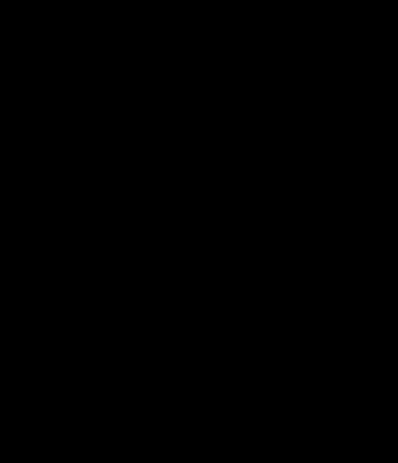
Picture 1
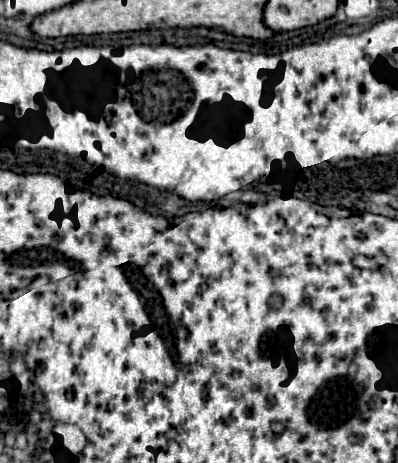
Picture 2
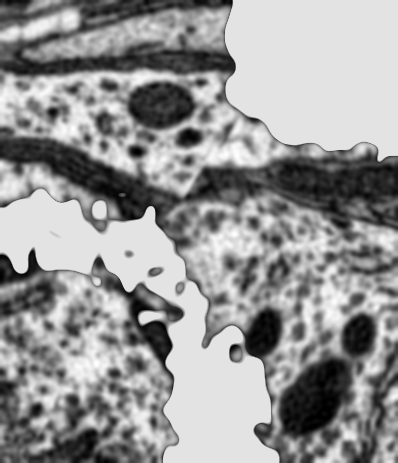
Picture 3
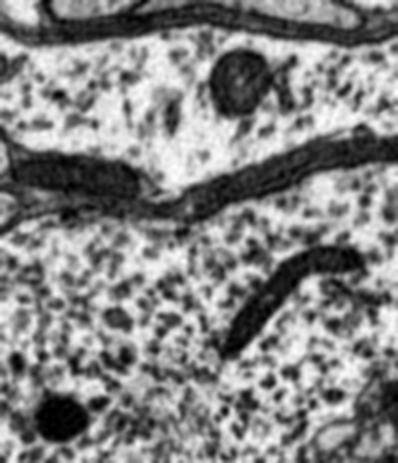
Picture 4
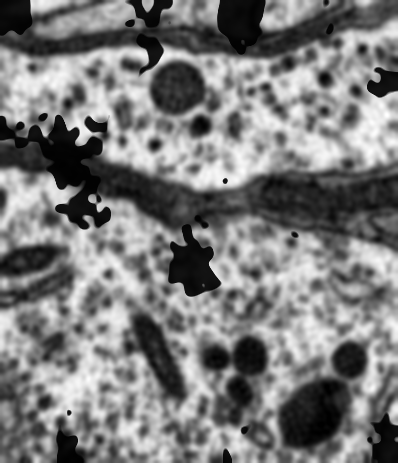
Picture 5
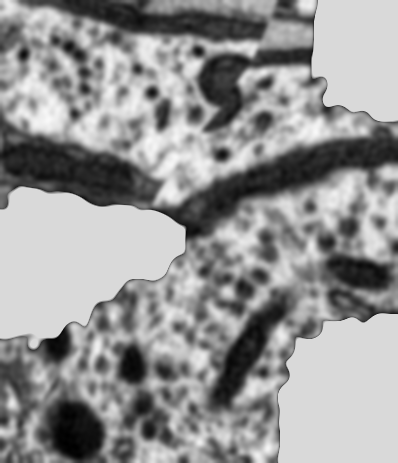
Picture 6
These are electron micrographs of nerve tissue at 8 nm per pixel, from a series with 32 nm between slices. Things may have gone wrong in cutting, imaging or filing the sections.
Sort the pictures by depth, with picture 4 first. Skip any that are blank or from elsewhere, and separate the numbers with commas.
4, 2, 6, 3, 5

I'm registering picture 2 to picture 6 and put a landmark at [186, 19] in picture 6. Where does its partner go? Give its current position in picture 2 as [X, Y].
[217, 36]

